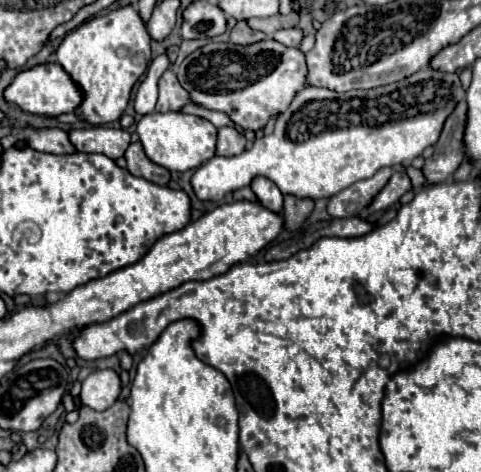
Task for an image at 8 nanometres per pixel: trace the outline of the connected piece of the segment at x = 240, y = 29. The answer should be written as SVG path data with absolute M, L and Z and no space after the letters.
M237 22L237 26L231 32L231 42L239 44L239 46L249 46L249 44L257 44L267 40L267 36L263 32L255 32L251 30L245 22Z

